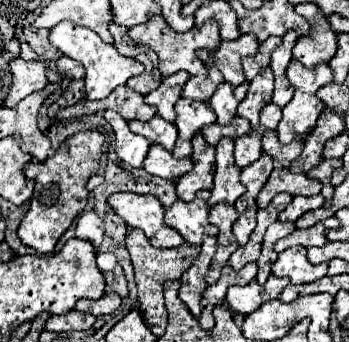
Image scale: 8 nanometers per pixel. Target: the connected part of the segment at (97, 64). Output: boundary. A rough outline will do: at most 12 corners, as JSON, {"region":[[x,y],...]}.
{"region":[[61,22],[49,40],[85,66],[85,98],[103,100],[143,64],[93,30]]}

